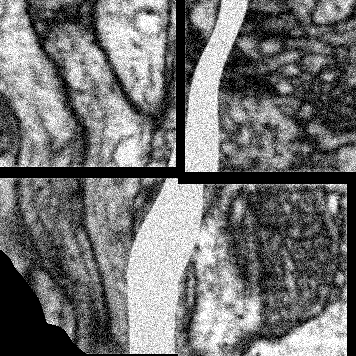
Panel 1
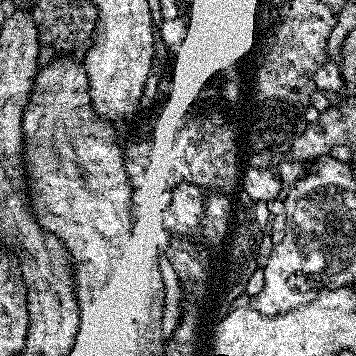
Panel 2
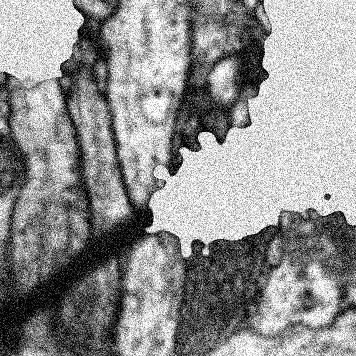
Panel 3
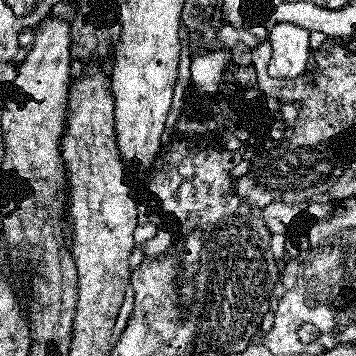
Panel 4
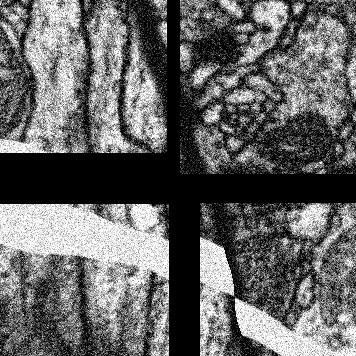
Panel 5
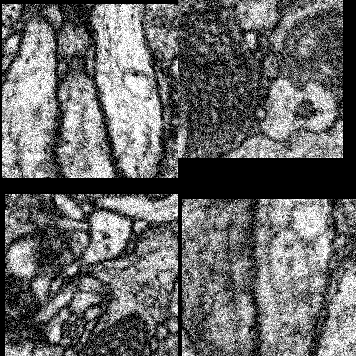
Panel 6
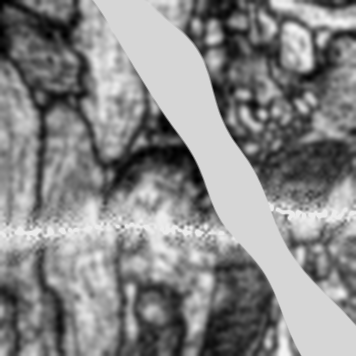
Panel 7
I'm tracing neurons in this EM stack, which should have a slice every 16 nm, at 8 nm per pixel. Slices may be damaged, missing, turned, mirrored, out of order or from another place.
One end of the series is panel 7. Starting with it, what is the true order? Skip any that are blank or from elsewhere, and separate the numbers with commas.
7, 2, 4, 1, 6, 3, 5

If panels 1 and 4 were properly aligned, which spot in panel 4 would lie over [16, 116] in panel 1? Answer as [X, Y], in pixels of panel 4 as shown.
[6, 146]

